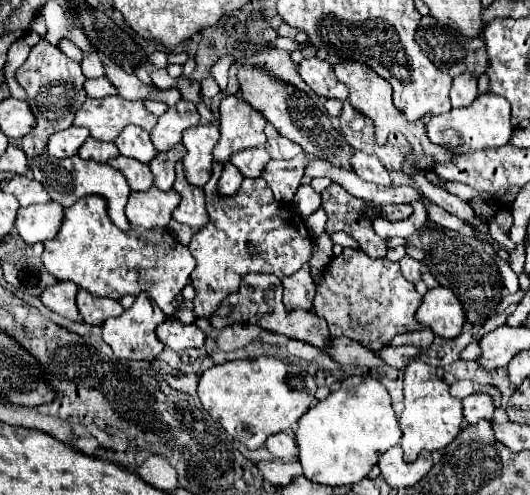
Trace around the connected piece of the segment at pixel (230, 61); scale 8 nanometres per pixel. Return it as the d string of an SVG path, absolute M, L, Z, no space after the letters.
M224 55L222 59L218 59L212 67L210 67L210 77L220 85L220 89L226 89L226 79L228 79L228 71L230 67L236 63L234 55Z

